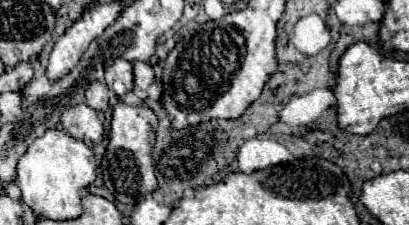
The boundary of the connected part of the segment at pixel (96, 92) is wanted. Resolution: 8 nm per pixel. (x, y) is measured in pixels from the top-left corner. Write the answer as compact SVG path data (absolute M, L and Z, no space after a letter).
M93 81L89 89L85 91L85 103L93 107L95 111L107 111L109 107L109 97L107 97L107 85L103 81Z

